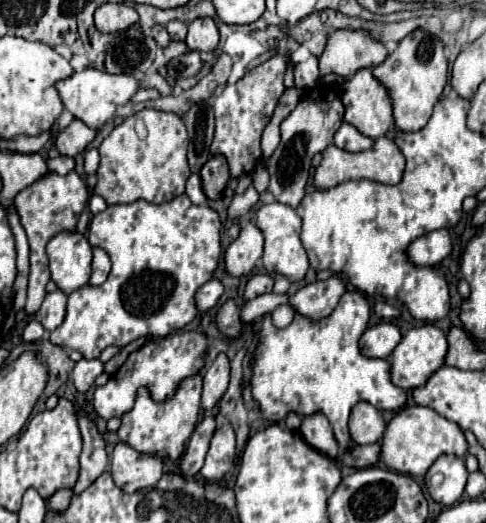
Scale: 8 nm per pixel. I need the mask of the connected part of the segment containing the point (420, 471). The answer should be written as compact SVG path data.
M421 405L405 407L391 419L381 439L381 447L383 447L381 461L389 469L405 475L413 475L413 477L425 475L427 469L433 465L433 461L443 453L451 453L459 457L467 453L467 441L463 437L463 431L455 423L441 417L437 411Z

